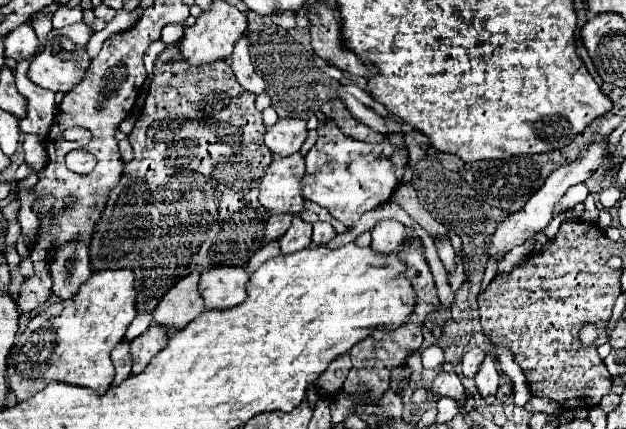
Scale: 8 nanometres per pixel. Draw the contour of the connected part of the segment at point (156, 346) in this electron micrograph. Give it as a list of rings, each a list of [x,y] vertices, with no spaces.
[[[150,326],[144,334],[134,338],[130,342],[130,352],[132,352],[132,374],[142,372],[148,362],[166,346],[168,334],[162,330],[162,326]]]

